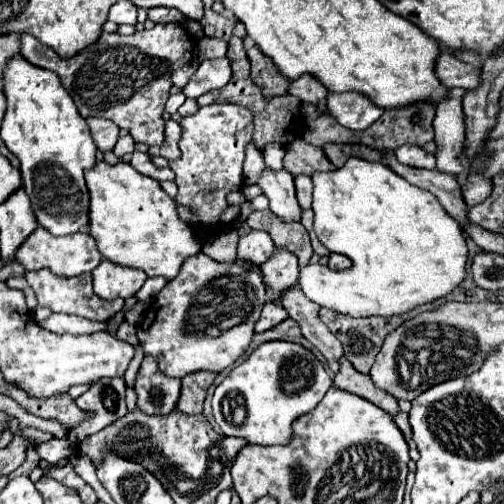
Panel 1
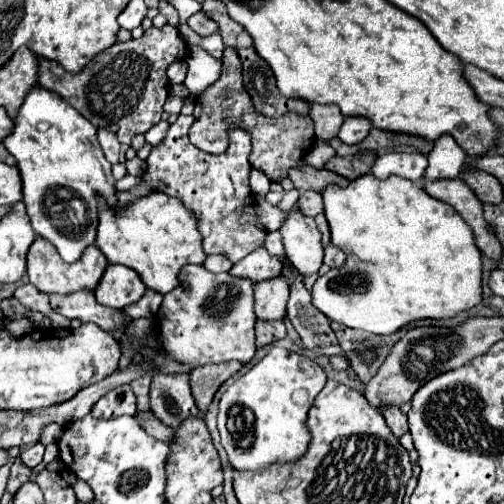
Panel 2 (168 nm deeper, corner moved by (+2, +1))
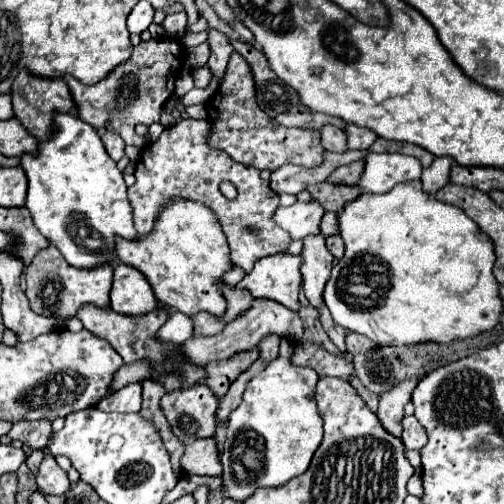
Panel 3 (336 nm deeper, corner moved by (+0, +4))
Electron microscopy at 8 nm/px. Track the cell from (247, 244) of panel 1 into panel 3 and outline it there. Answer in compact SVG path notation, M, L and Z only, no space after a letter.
M264 256L238 282L238 286L248 288L254 298L270 298L290 310L298 310L298 288L302 282L298 268L300 256Z

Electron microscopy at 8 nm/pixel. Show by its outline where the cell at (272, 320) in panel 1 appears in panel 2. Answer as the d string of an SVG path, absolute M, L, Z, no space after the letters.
M256 321L256 347L266 347L280 341L286 335L284 321L280 323L260 323Z

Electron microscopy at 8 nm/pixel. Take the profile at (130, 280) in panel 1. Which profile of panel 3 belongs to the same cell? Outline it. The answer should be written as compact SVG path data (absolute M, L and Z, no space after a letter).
M118 264L114 270L114 282L110 292L110 306L120 314L146 314L156 308L156 296L148 280L136 268Z

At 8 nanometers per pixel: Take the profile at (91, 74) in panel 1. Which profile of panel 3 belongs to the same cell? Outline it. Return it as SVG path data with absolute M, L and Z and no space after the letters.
M150 38L134 46L130 60L126 60L126 64L118 64L118 68L114 68L110 76L102 78L100 84L86 86L70 76L62 76L62 80L68 84L76 112L84 122L94 128L106 128L110 132L116 132L126 144L142 148L146 144L146 138L138 136L134 128L138 124L150 126L160 122L162 108L166 100L174 94L174 80L184 66L184 58L186 54L178 38Z

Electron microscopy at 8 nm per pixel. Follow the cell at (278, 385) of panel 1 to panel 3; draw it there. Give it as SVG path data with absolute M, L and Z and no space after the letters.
M282 338L279 347L279 356L272 360L258 376L254 376L246 392L242 396L242 404L234 408L228 420L228 430L226 430L226 444L224 444L224 454L222 454L222 480L224 480L224 496L244 502L256 488L276 488L286 484L290 478L302 474L310 460L312 454L316 452L320 440L322 440L322 418L316 410L314 402L314 390L318 382L318 374L310 366L296 366L292 364L294 345Z

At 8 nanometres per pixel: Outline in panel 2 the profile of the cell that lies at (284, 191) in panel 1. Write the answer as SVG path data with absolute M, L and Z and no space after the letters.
M284 191L284 199L280 203L280 209L284 209L286 221L280 229L280 235L284 239L288 261L296 267L296 271L302 277L310 277L312 273L318 273L322 267L324 247L320 243L320 231L314 223L314 219L306 219L296 211L296 199L300 191Z

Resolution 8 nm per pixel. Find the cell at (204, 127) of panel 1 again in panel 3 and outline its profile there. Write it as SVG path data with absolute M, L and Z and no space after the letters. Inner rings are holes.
M188 118L166 128L154 144L148 144L136 166L136 182L128 188L128 198L134 210L134 228L140 236L152 230L152 222L162 204L170 202L174 196L184 200L194 200L206 204L222 224L228 238L230 260L250 272L256 260L262 256L284 252L290 244L290 236L272 222L272 214L278 208L278 194L272 192L260 180L260 170L238 164L222 150L214 150L207 144L210 124L207 120ZM222 182L232 182L238 190L234 200L228 200L220 192Z

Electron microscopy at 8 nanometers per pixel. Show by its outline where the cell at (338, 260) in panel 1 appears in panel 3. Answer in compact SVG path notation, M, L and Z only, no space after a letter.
M340 234L328 236L328 238L326 238L326 246L328 246L328 250L330 250L330 254L332 254L334 258L340 258L340 256L344 254L344 242L342 242Z

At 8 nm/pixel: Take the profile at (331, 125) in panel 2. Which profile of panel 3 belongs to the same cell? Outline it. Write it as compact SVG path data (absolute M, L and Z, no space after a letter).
M326 124L326 126L322 126L320 134L322 134L322 146L326 150L332 150L332 152L348 150L346 148L346 134L344 134L344 130L340 130L340 128L332 126L332 124Z

